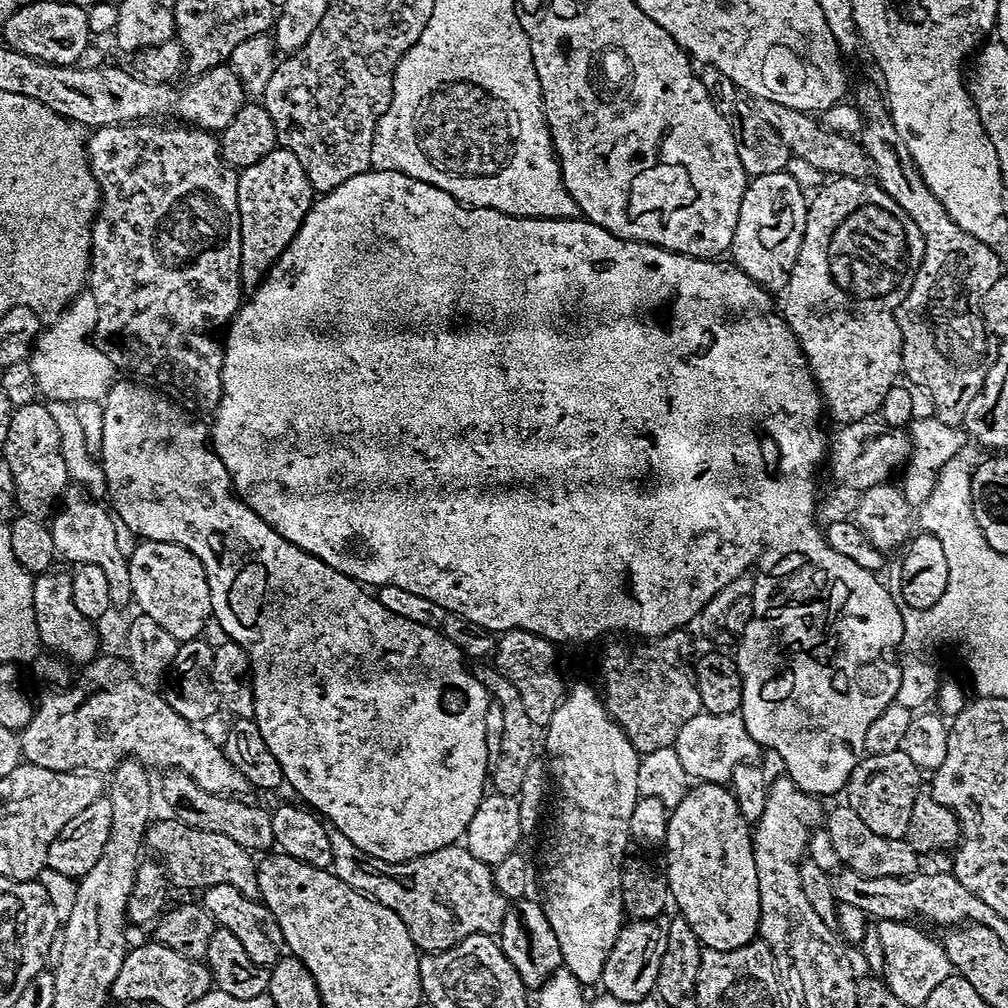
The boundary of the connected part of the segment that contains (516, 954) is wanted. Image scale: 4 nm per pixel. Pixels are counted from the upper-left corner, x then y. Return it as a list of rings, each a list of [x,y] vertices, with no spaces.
[[[532,898],[513,900],[509,903],[502,918],[498,943],[506,958],[510,958],[510,966],[518,970],[518,978],[522,978],[524,987],[529,990],[540,989],[564,963],[562,950],[558,946],[558,934],[554,934],[554,926],[550,926],[548,916],[544,913],[544,904],[535,904]]]

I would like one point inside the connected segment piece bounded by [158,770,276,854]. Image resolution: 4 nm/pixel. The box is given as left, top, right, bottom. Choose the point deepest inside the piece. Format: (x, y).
(252, 827)

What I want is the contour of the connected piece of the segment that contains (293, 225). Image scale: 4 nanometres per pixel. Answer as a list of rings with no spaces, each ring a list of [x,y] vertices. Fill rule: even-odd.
[[[276,147],[266,154],[262,162],[254,162],[254,166],[243,169],[238,175],[238,214],[240,215],[240,283],[251,290],[264,281],[265,274],[271,270],[276,259],[290,246],[294,234],[302,226],[306,214],[314,203],[314,193],[306,178],[306,170],[298,163],[298,158],[285,148]]]

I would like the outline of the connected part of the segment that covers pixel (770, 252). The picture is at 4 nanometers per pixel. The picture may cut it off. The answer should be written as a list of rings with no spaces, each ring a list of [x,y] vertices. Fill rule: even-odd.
[[[786,170],[751,177],[748,189],[742,194],[742,210],[738,210],[738,226],[734,226],[730,260],[769,294],[783,293],[790,282],[806,230],[809,203],[805,189]]]

